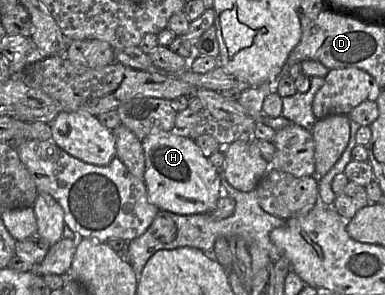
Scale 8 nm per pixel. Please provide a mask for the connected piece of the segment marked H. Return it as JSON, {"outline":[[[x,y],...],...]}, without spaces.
{"outline":[[[158,132],[141,140],[145,158],[144,183],[149,201],[159,210],[180,215],[209,213],[221,197],[221,173],[210,163],[193,139]]]}

